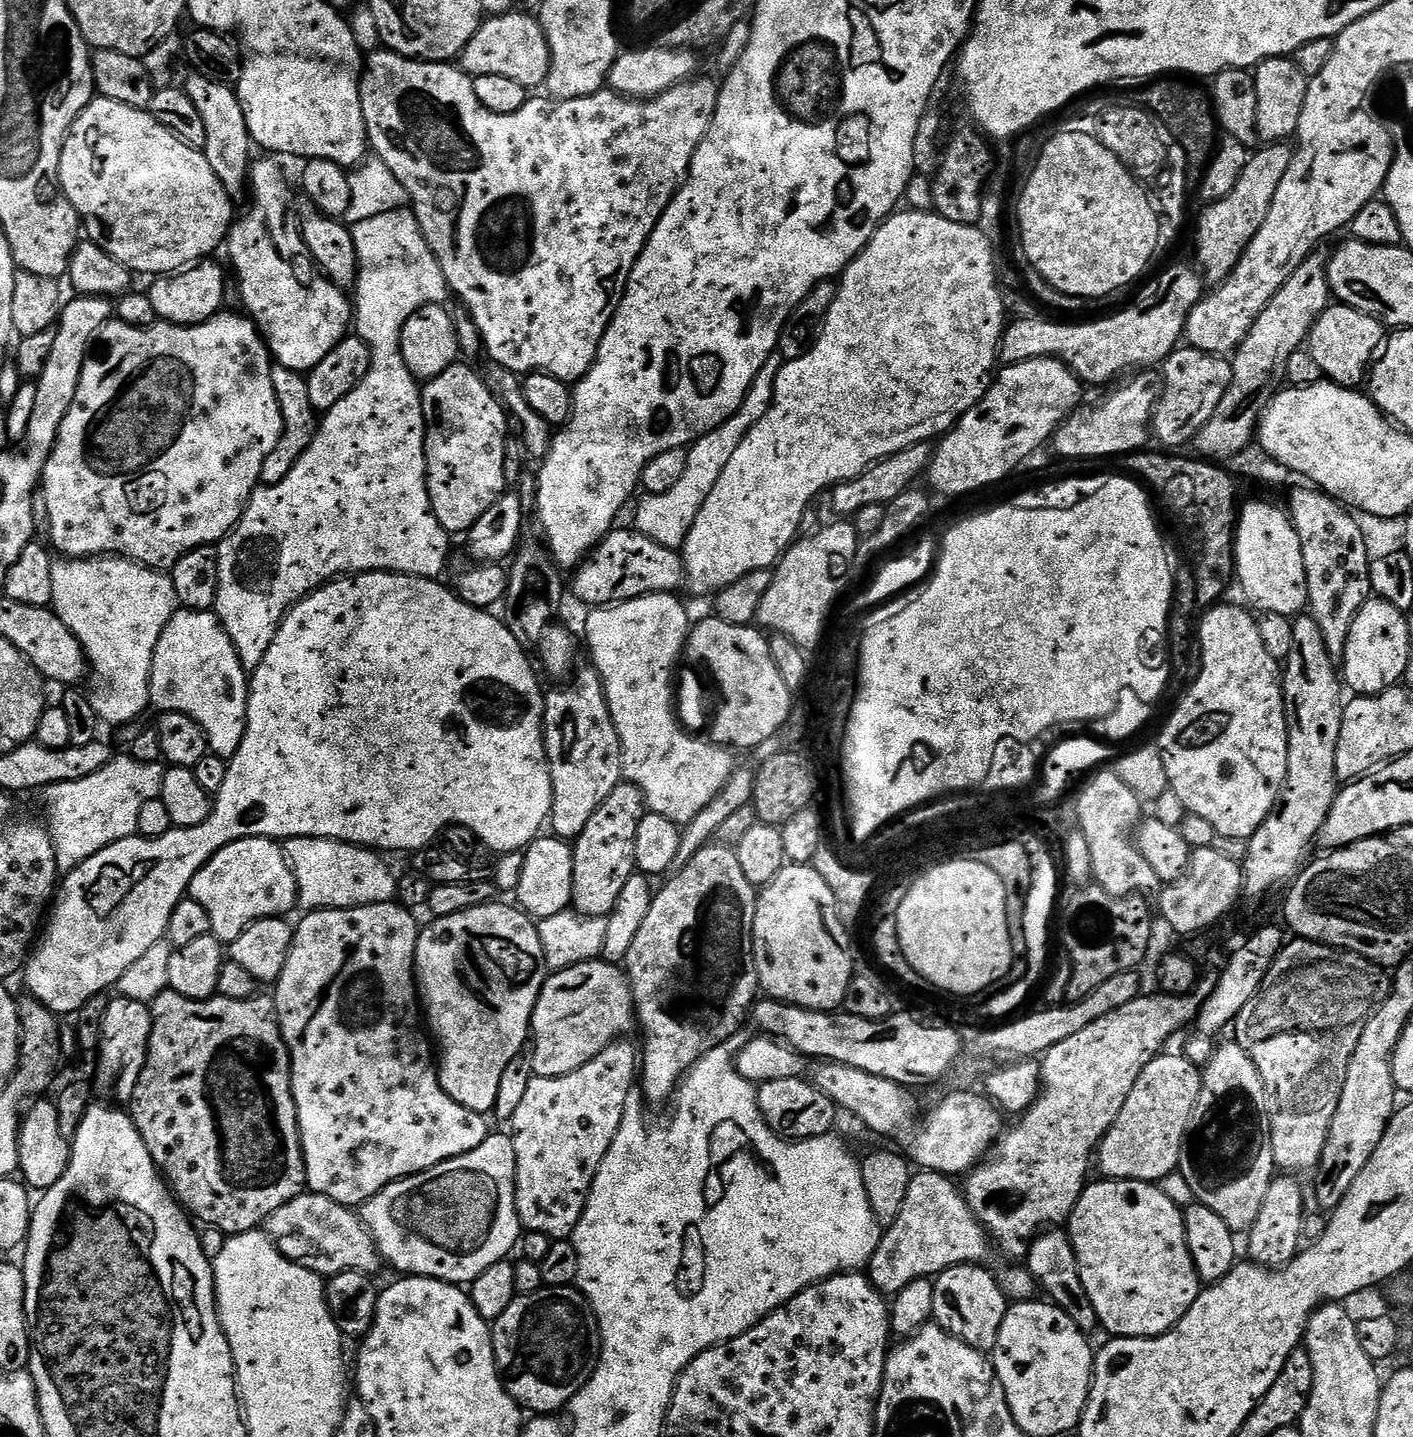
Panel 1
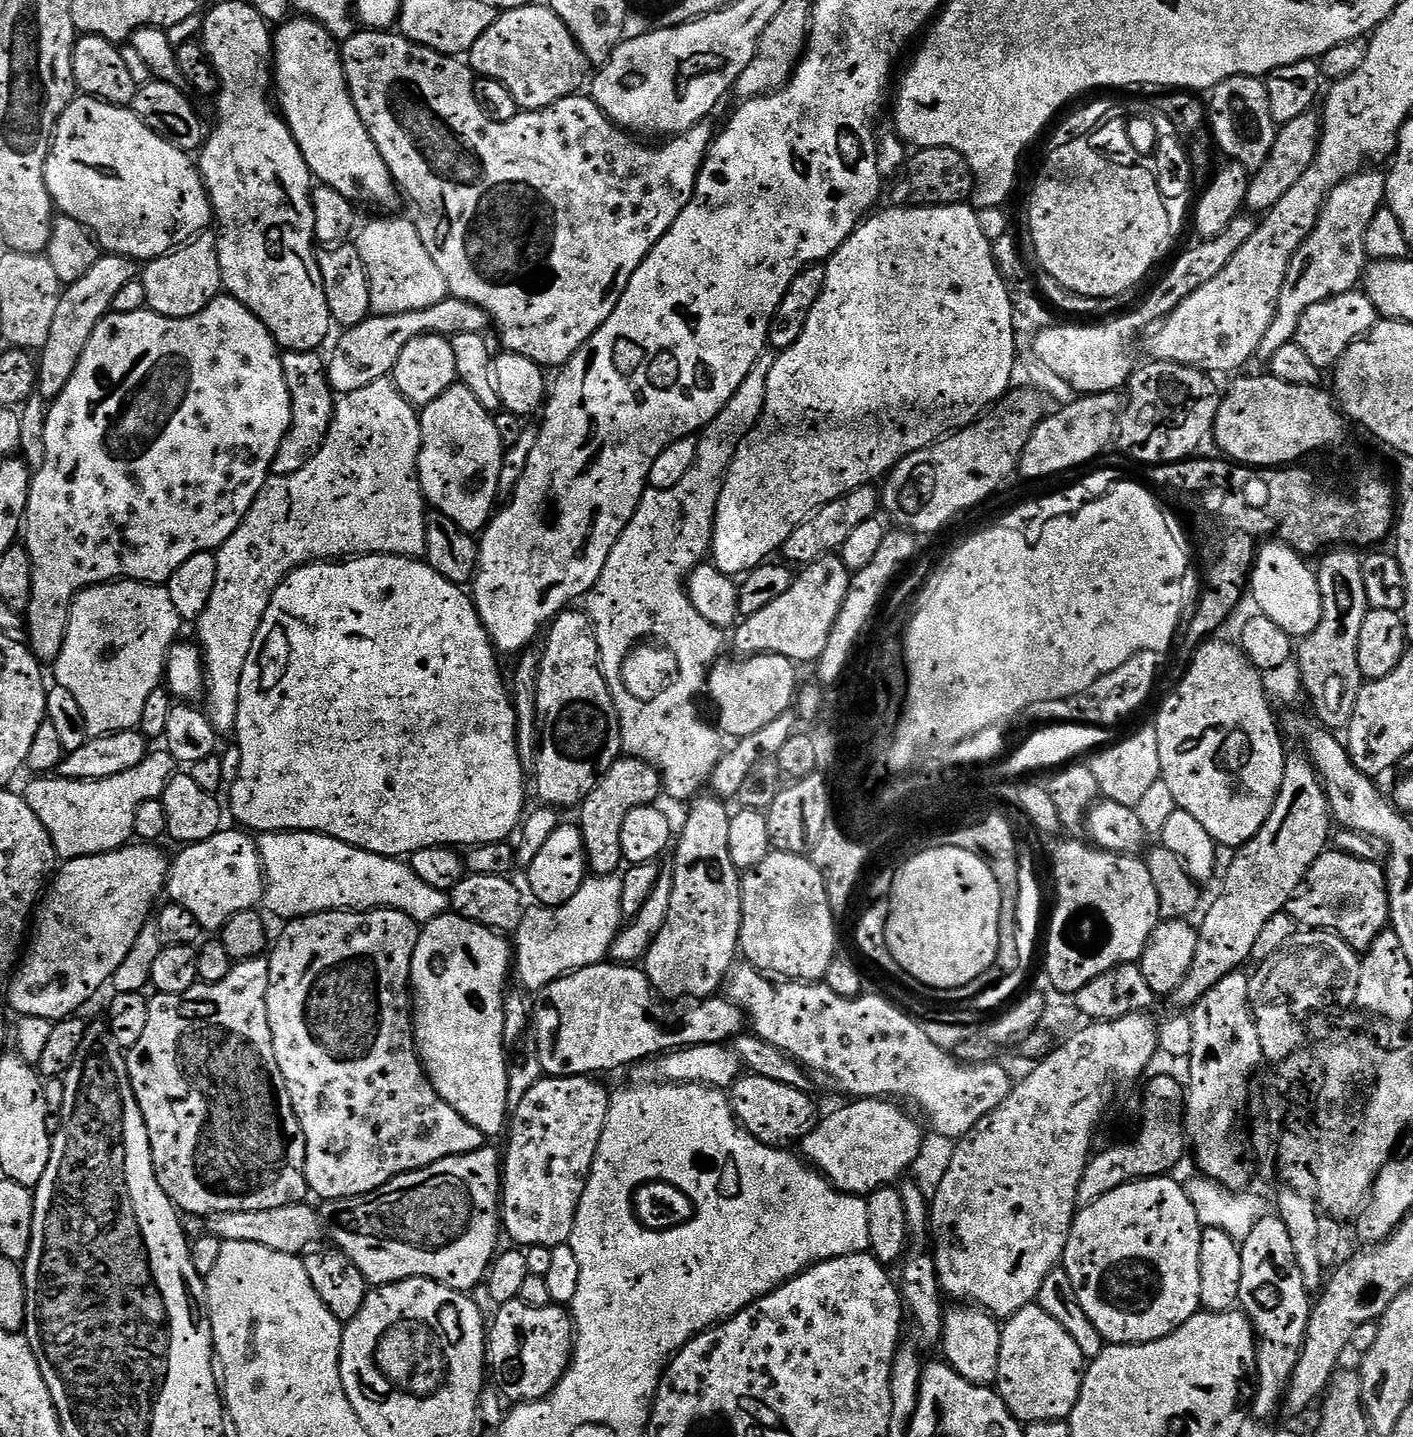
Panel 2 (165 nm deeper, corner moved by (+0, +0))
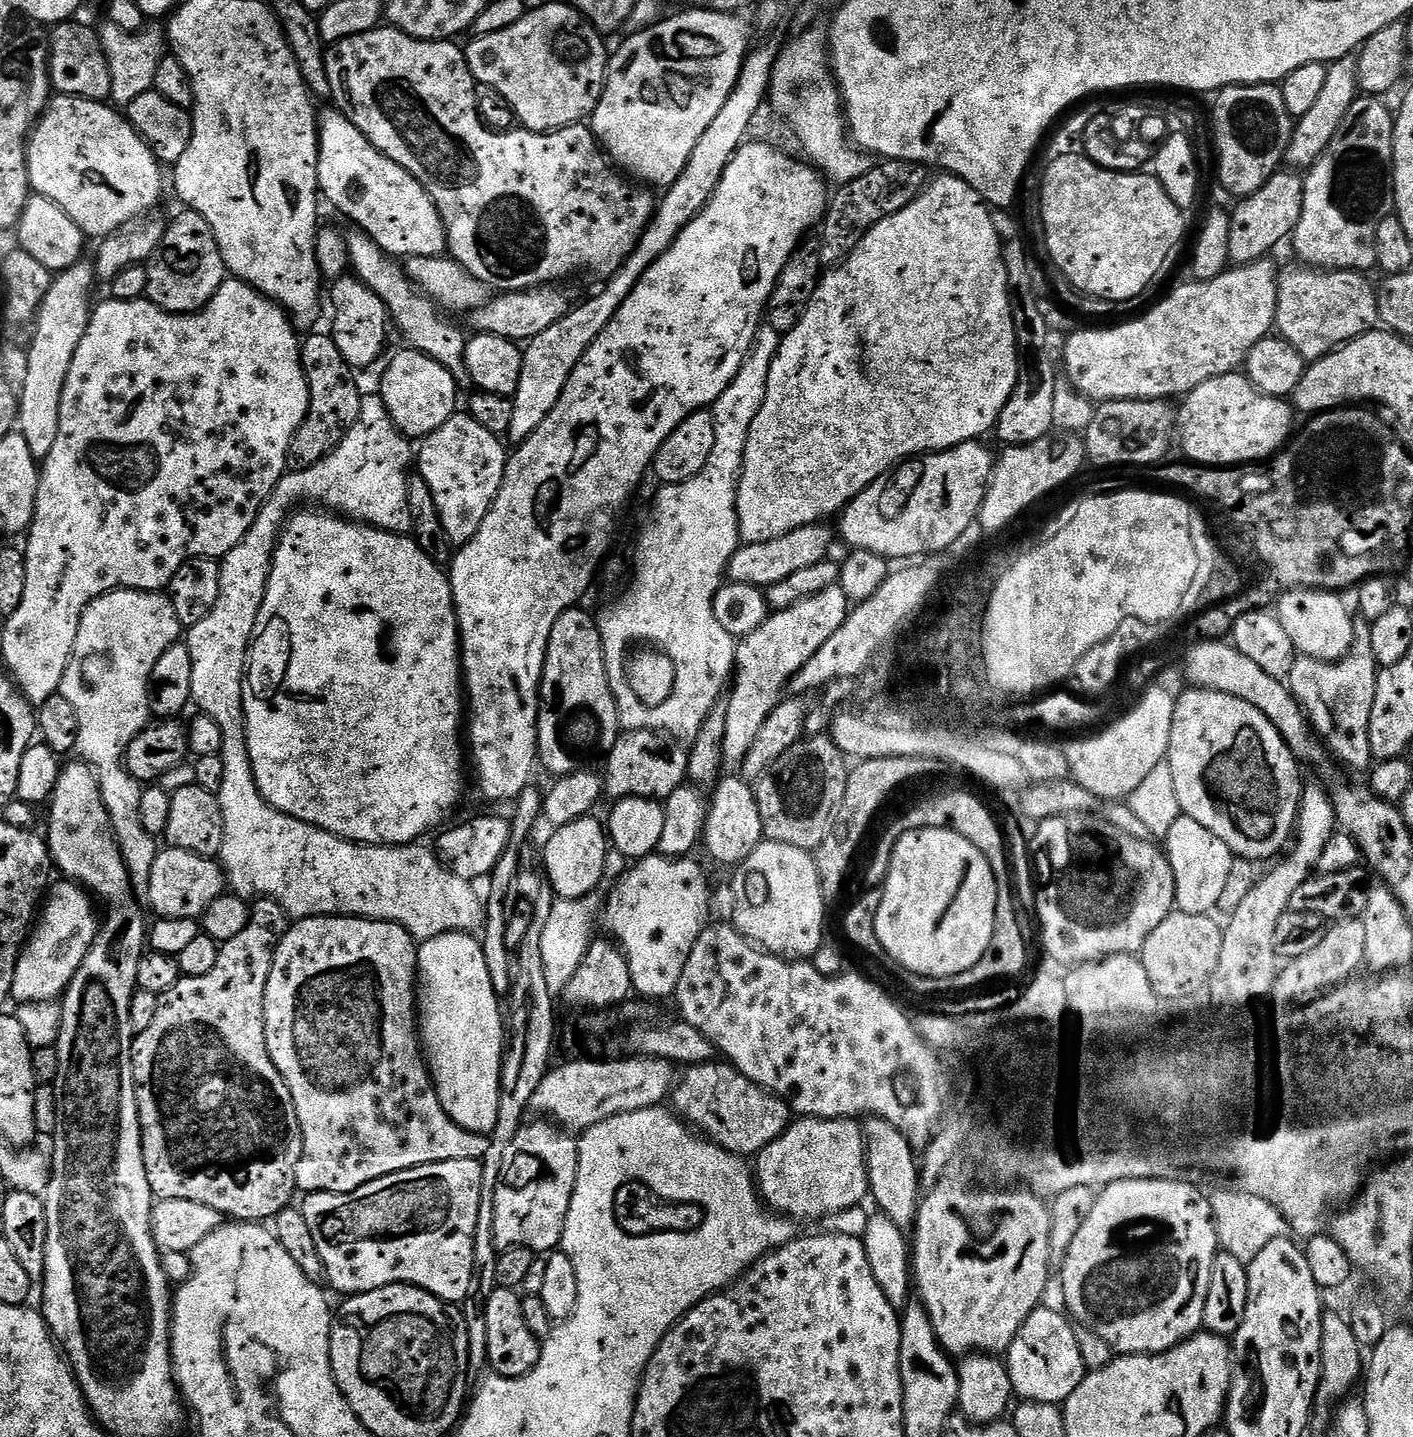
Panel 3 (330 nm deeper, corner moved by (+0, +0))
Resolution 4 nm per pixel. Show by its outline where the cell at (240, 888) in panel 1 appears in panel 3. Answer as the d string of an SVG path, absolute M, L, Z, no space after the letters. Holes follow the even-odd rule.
M165 847L157 851L154 870L150 872L150 886L146 903L156 911L159 918L190 918L200 920L204 911L219 896L225 895L224 869L215 859L205 858L177 848Z

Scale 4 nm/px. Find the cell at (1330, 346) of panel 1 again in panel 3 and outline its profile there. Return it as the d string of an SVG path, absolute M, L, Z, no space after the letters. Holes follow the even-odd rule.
M1311 266L1288 268L1278 276L1275 327L1305 362L1320 360L1381 323L1377 289L1367 275Z

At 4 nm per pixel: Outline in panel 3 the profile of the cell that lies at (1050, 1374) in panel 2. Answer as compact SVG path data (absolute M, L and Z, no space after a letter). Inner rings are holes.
M1047 1306L1035 1308L1007 1350L1006 1363L1012 1390L1021 1401L1063 1405L1084 1381L1086 1369L1078 1351L1076 1328L1073 1321L1060 1312Z

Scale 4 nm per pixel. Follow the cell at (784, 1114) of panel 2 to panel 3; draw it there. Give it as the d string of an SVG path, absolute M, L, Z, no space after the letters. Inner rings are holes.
M727 1062L693 1064L681 1072L684 1073L681 1076L679 1073L670 1093L670 1104L676 1115L691 1125L697 1133L703 1134L712 1143L722 1146L736 1156L755 1157L766 1146L770 1146L770 1142L780 1137L789 1124L793 1123L794 1113L784 1100L755 1084L753 1080L746 1078L737 1068Z

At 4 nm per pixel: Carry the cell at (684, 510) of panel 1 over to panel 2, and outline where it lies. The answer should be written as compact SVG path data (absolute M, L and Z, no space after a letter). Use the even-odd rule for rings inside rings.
M764 351L758 362L754 362L750 374L746 374L746 382L738 386L734 398L730 398L724 409L699 433L696 461L686 478L670 490L648 488L640 497L634 518L630 518L618 542L614 542L614 550L610 550L610 558L606 558L606 566L602 566L598 582L586 597L586 611L592 619L600 651L600 669L614 698L616 713L620 716L623 751L654 766L660 775L663 795L672 800L691 801L703 789L700 787L711 781L712 771L722 755L721 733L713 725L712 729L706 721L700 720L696 695L705 691L710 669L721 659L720 647L724 644L725 633L706 622L706 618L694 610L686 591L686 581L692 569L709 555L724 475L728 473L737 444L762 414L766 402L766 378L772 369L773 359L771 351Z

